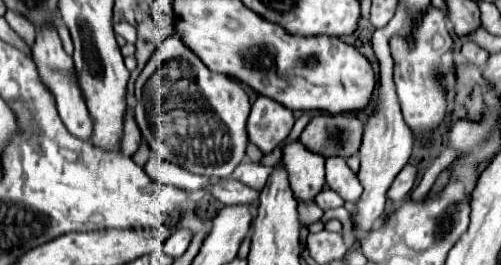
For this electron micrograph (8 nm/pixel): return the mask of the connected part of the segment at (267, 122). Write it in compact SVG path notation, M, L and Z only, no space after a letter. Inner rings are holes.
M258 96L248 116L248 138L258 144L264 154L270 154L280 142L284 142L294 126L294 112L274 102L268 96Z

